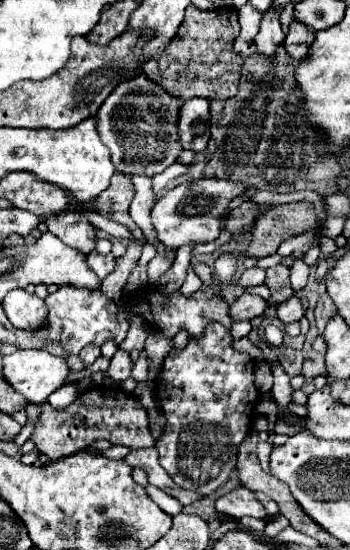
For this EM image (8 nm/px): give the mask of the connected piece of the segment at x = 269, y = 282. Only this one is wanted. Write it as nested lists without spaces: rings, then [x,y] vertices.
[[[277,265],[279,269],[267,269],[267,277],[265,277],[265,285],[271,291],[271,297],[267,299],[267,305],[277,305],[281,301],[287,301],[289,297],[293,297],[293,289],[289,283],[289,271],[283,265]]]

